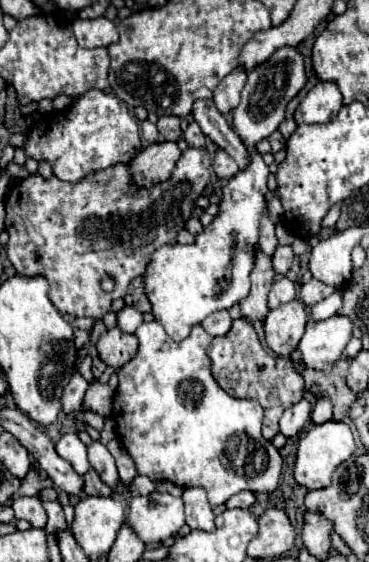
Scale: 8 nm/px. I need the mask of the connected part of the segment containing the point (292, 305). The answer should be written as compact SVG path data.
M293 299L285 305L279 305L277 309L271 309L265 319L265 343L281 357L289 357L301 337L303 329L307 327L309 313L303 305L303 301Z

